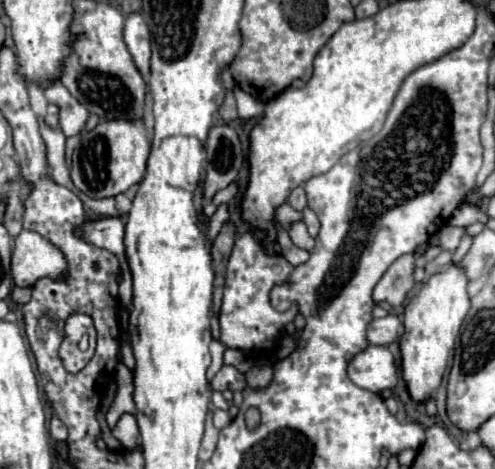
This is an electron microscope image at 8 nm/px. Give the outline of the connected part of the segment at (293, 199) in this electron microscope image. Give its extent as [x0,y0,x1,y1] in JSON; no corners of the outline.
[288,187,308,211]

